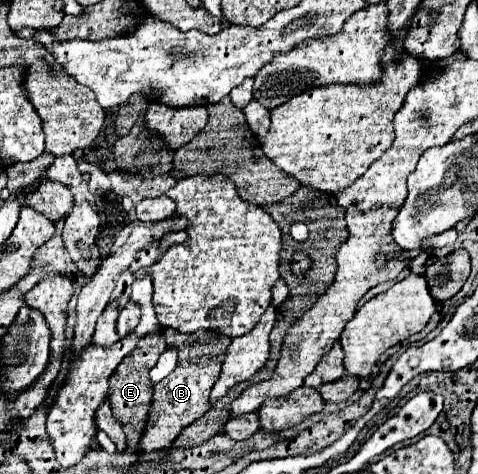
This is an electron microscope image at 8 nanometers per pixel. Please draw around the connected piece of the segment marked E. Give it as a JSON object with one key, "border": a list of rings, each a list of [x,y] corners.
{"border":[[[152,333],[148,337],[142,337],[140,345],[136,345],[136,349],[122,359],[120,367],[110,377],[108,397],[110,397],[112,413],[124,427],[128,447],[138,447],[140,437],[144,433],[144,425],[148,421],[148,409],[150,409],[150,403],[152,403],[152,387],[154,387],[148,373],[156,365],[158,357],[160,357],[160,353],[164,353],[164,349],[166,349],[166,341],[164,341],[162,333]]]}

